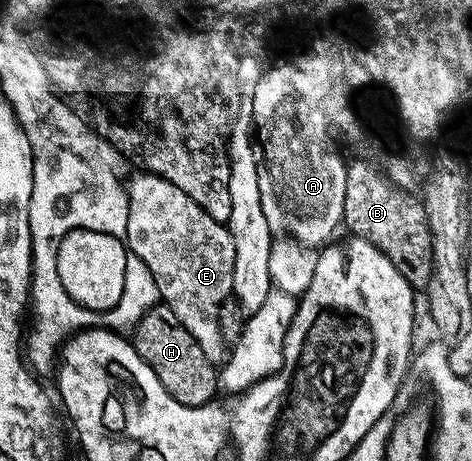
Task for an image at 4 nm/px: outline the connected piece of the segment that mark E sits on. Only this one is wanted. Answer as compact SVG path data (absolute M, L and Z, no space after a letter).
M144 170L134 171L134 176L127 180L127 195L129 198L129 213L127 214L127 244L132 255L139 257L147 270L153 276L153 281L157 287L157 295L175 314L175 318L179 318L179 322L187 330L187 334L191 334L191 338L195 338L195 342L199 342L199 346L203 350L203 354L207 354L207 358L213 365L217 366L226 359L227 345L223 334L219 328L219 310L223 306L223 302L230 299L233 291L233 275L235 274L235 238L228 230L228 227L222 221L211 218L211 214L207 214L207 210L203 210L203 206L199 206L191 198L187 198L187 194L183 194L183 190L179 190L179 186L175 186L171 182L167 182L162 176L157 176L153 172Z

